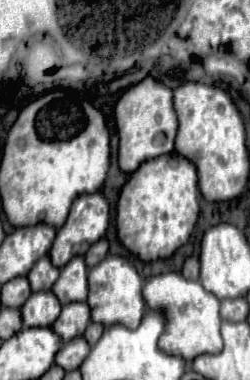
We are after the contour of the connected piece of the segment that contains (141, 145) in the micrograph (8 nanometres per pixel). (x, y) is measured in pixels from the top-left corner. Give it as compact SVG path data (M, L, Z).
M145 78L127 88L115 106L115 120L119 132L119 168L127 174L135 172L141 162L169 154L175 148L177 114L173 108L173 90L165 84Z

